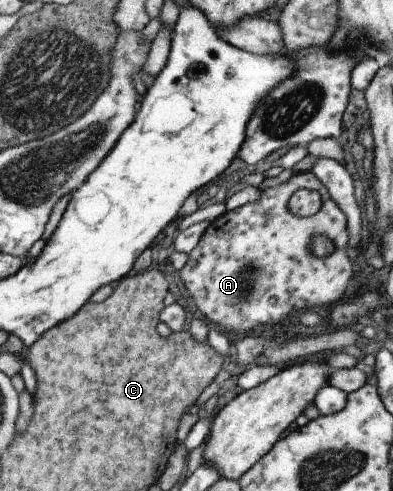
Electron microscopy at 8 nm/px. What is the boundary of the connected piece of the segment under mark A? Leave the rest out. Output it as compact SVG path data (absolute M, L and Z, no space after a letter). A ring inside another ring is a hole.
M312 172L294 173L282 184L260 191L257 200L232 211L225 211L209 222L198 245L187 253L188 258L178 273L189 296L194 299L198 313L202 314L200 317L214 323L225 333L229 332L228 329L234 329L238 333L255 329L256 325L278 323L288 313L297 315L298 312L311 311L310 309L319 305L332 307L342 296L348 294L349 281L353 275L351 259L347 256L349 235L346 216L330 199L328 190ZM301 187L317 191L321 205L314 215L298 218L288 211L287 201L289 195ZM318 236L324 236L333 245L333 250L324 257L316 257L308 247Z

